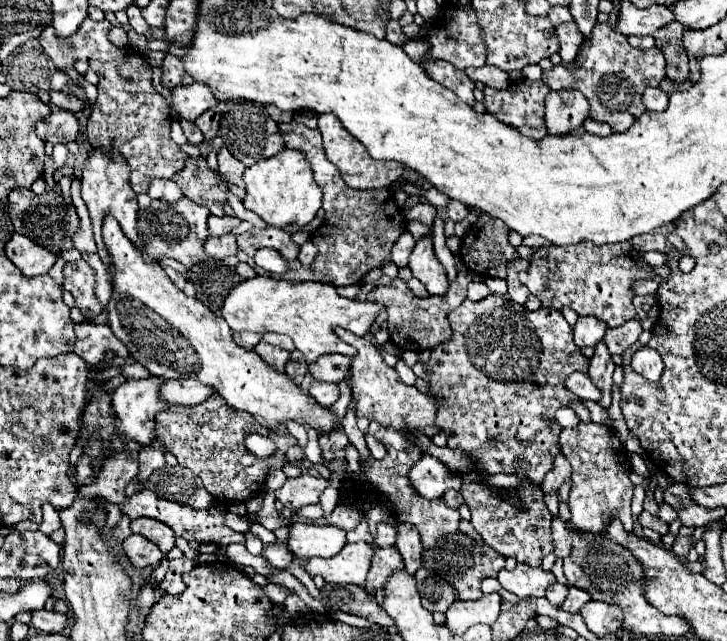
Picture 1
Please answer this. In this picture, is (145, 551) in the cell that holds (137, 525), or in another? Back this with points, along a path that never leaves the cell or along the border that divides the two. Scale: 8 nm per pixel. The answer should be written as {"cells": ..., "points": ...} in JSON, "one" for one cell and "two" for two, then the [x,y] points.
{"cells":"two","points":[[132,533],[145,537],[146,541],[153,542],[153,544],[157,545],[157,548],[161,550],[161,552],[165,555]]}

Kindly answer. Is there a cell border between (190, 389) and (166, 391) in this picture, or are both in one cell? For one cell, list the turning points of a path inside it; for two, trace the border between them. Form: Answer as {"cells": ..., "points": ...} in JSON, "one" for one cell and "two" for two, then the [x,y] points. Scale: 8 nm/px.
{"cells":"one","points":[[178,393]]}

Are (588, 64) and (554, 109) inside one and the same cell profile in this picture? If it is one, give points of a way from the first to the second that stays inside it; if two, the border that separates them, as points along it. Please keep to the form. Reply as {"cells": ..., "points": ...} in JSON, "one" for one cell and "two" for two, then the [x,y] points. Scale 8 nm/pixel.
{"cells":"two","points":[[551,90],[562,90],[566,87],[580,90],[585,95],[585,98],[587,98],[587,100],[589,101],[589,117]]}

